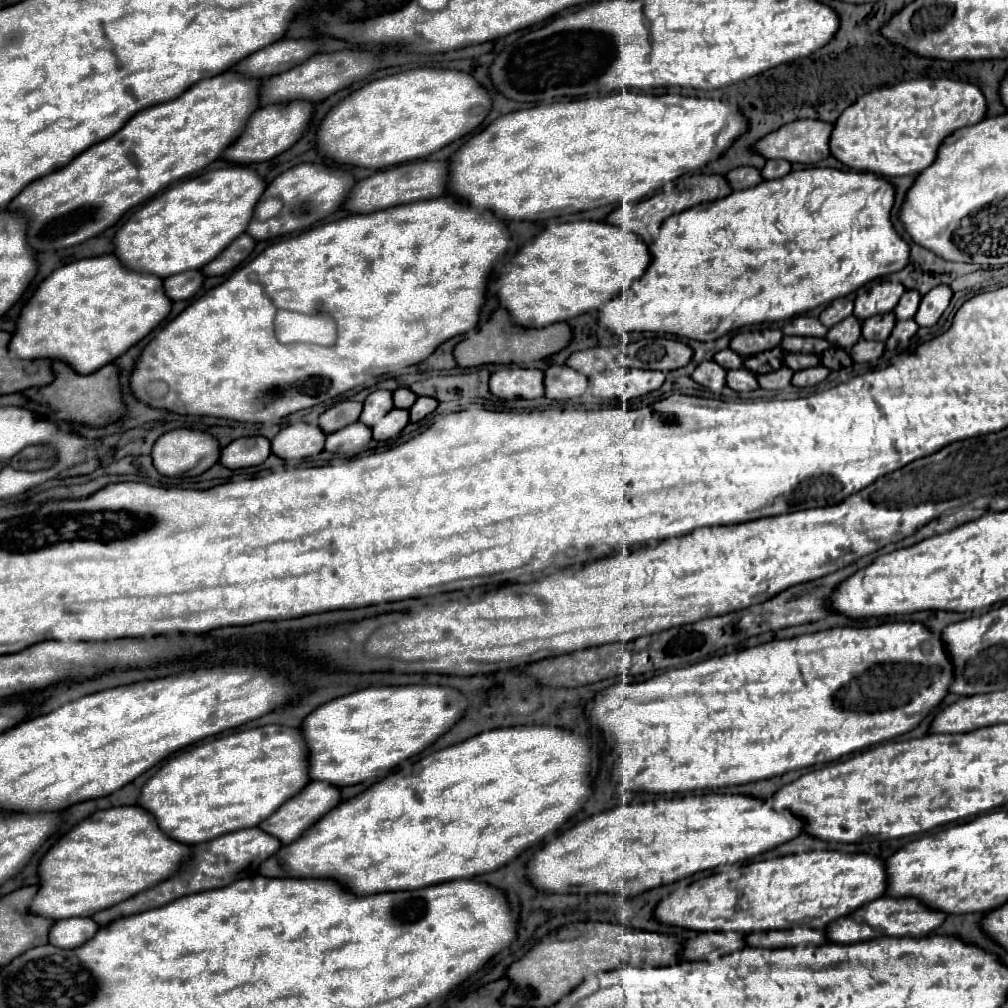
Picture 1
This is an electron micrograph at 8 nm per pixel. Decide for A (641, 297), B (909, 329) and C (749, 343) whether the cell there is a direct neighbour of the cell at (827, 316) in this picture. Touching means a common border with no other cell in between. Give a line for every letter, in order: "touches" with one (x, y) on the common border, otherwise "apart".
A: touches (835, 299)
B: apart
C: apart

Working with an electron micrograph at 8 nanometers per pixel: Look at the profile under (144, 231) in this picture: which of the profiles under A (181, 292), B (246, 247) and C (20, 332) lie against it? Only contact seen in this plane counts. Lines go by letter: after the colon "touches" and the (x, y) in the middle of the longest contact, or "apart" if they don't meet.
A: touches (182, 272)
B: touches (222, 250)
C: touches (132, 270)

